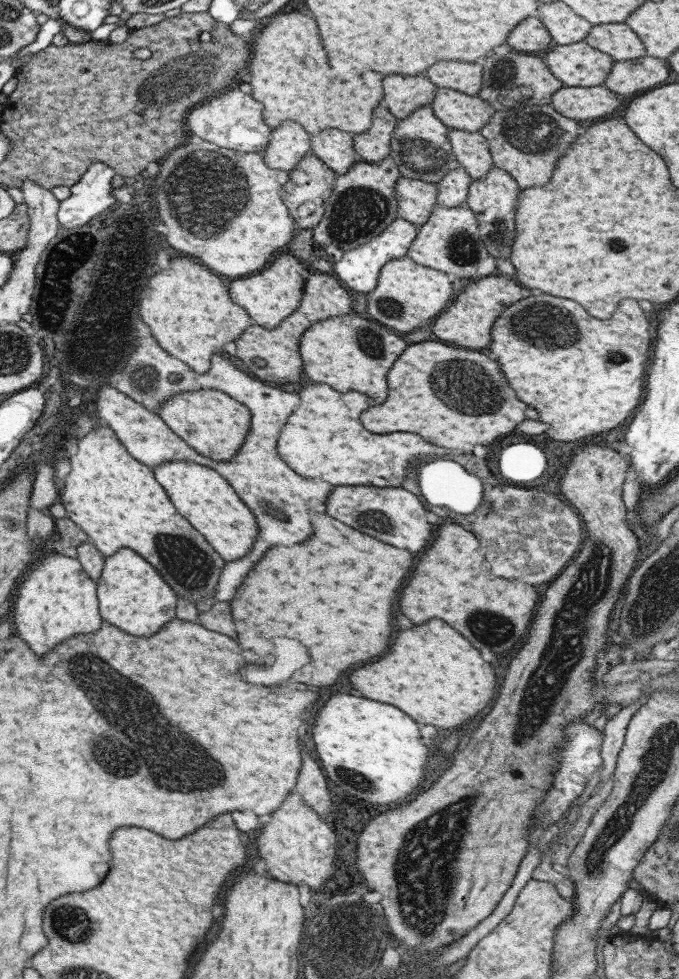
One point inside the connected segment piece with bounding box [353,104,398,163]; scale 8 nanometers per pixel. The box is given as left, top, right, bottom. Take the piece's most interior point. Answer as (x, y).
(373, 146)

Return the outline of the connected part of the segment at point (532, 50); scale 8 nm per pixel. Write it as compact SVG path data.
M527 16L509 33L507 43L518 52L542 55L553 46L553 40L539 17Z

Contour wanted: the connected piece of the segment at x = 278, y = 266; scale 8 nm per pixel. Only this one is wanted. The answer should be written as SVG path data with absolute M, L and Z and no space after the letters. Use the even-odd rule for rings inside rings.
M290 252L276 255L271 262L262 272L233 280L229 287L231 301L244 308L255 325L268 330L278 328L296 310L304 294L305 281L311 276L307 268Z

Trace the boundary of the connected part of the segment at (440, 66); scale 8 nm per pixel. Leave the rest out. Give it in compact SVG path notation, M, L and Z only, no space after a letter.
M443 60L432 64L425 75L437 86L474 96L481 89L483 64Z

